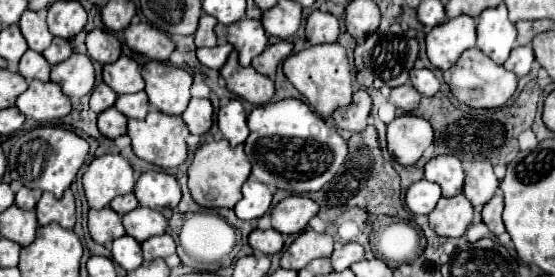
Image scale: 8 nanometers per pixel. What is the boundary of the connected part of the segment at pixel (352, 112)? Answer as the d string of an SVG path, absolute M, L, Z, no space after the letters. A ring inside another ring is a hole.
M359 89L353 95L353 101L349 107L339 107L333 113L333 119L339 129L345 131L363 131L367 127L367 117L371 111L371 97L365 89Z

